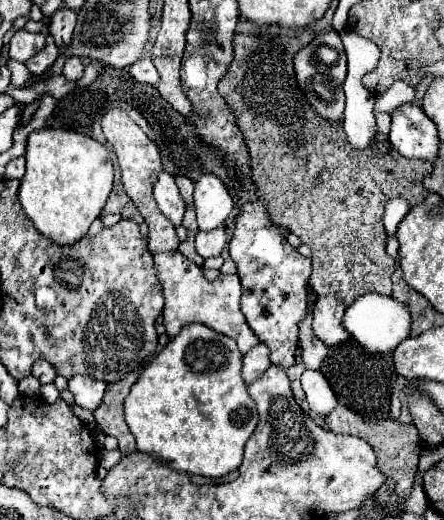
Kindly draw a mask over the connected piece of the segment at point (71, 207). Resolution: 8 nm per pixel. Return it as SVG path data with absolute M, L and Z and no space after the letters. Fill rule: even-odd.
M47 126L29 134L25 158L27 158L27 172L21 178L19 202L29 222L37 228L39 234L51 238L57 244L73 244L81 240L87 234L91 222L99 218L107 202L107 196L111 194L111 188L113 188L113 164L105 146L101 146L91 136L73 132L73 130Z

